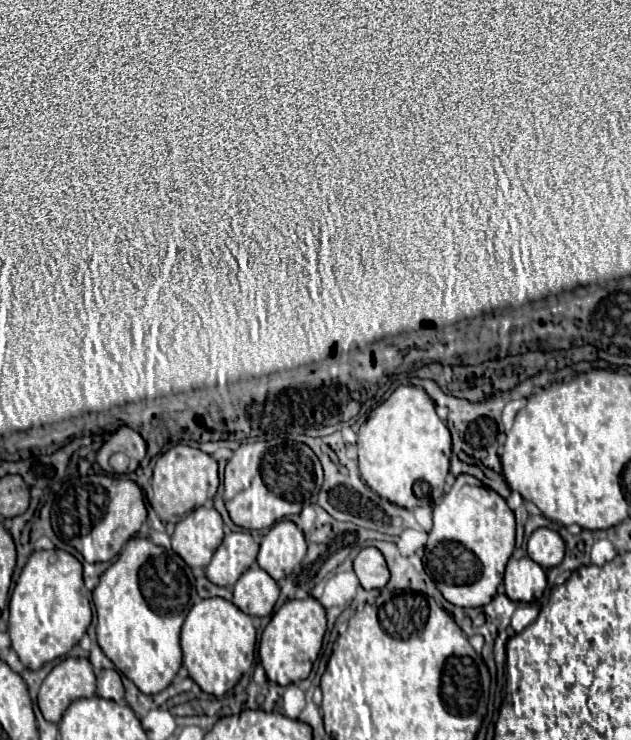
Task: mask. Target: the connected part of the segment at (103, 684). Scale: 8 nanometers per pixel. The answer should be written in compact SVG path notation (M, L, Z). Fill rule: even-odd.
M102 670L98 676L98 696L122 702L124 700L124 686L120 674L116 670Z

